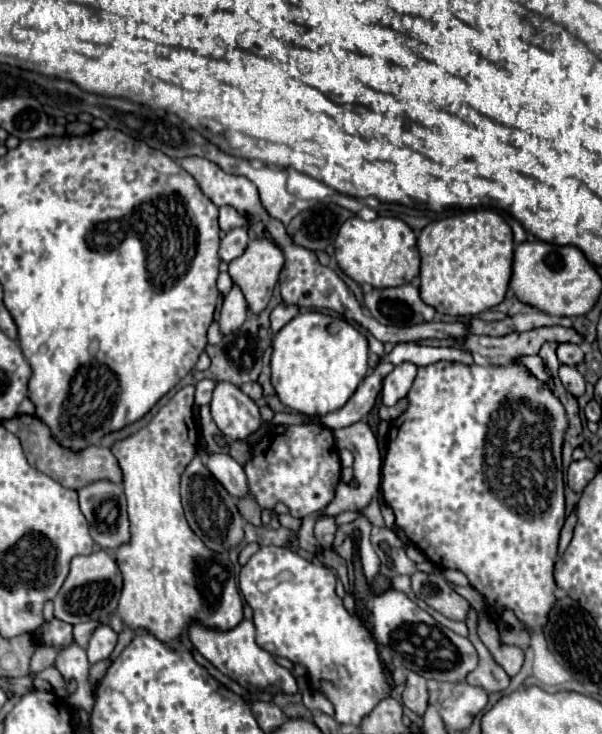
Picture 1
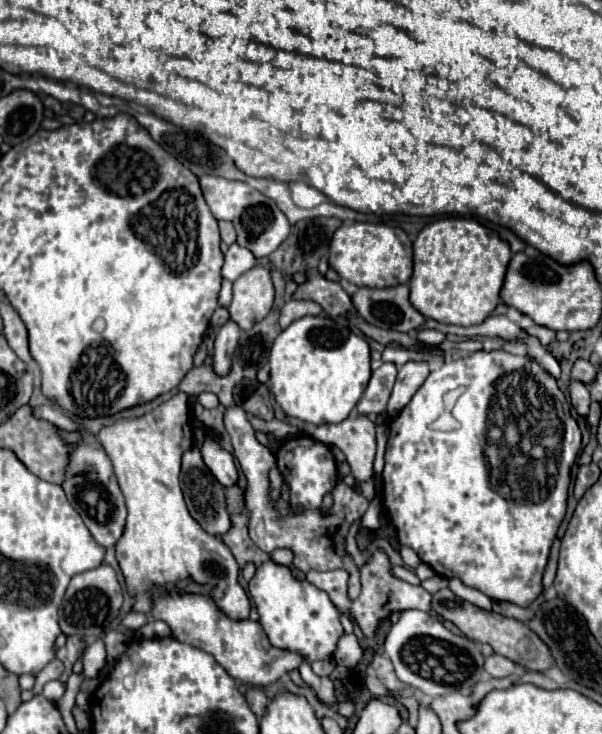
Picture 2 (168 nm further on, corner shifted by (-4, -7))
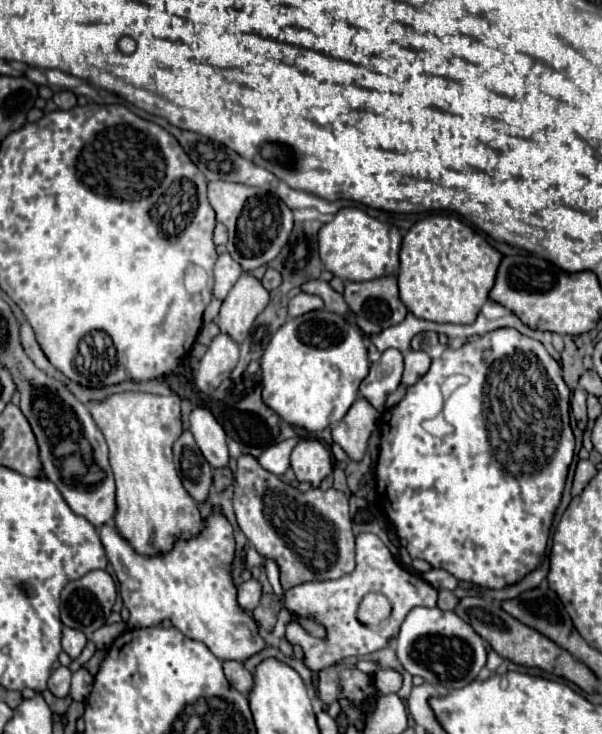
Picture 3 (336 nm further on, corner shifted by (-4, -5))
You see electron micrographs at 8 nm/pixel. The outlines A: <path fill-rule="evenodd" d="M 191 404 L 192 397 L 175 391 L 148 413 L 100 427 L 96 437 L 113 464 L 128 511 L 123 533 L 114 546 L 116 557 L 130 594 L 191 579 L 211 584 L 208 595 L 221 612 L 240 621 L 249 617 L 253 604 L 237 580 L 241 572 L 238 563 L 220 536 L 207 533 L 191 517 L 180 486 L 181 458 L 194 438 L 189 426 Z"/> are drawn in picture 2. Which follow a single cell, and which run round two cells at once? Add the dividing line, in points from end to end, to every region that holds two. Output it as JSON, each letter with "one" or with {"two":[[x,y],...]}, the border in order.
{"A":"one"}

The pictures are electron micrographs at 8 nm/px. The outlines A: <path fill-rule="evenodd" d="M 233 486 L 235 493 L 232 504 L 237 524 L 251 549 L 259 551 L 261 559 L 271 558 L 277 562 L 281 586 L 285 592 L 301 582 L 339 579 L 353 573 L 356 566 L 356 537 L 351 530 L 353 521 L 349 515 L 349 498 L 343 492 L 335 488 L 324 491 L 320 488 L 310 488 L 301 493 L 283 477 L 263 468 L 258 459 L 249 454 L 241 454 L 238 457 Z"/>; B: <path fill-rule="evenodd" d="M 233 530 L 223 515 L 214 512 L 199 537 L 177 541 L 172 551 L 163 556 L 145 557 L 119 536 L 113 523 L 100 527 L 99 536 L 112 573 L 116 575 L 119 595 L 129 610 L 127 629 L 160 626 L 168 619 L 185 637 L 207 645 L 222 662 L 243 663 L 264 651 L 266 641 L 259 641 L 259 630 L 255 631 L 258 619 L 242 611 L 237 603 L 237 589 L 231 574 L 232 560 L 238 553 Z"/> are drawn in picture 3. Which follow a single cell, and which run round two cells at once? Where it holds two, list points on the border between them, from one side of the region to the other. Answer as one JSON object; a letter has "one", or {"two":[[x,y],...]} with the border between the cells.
{"A":"one","B":"one"}

